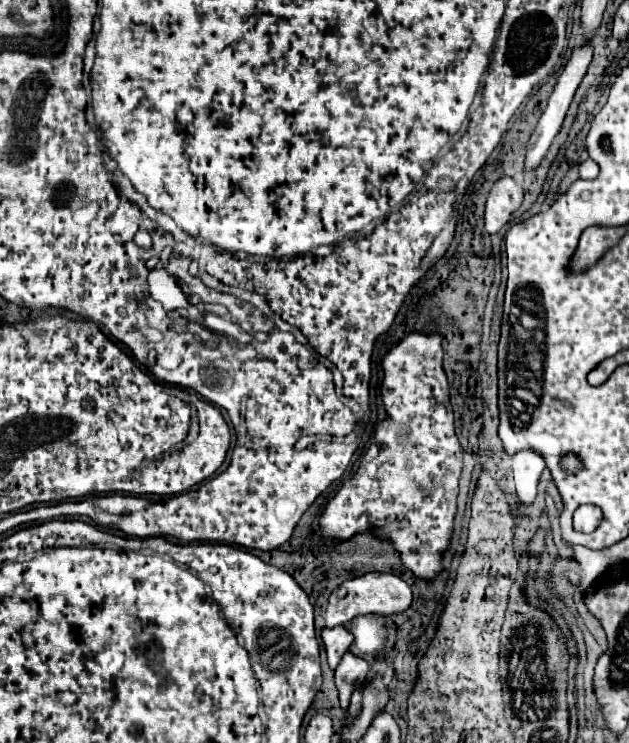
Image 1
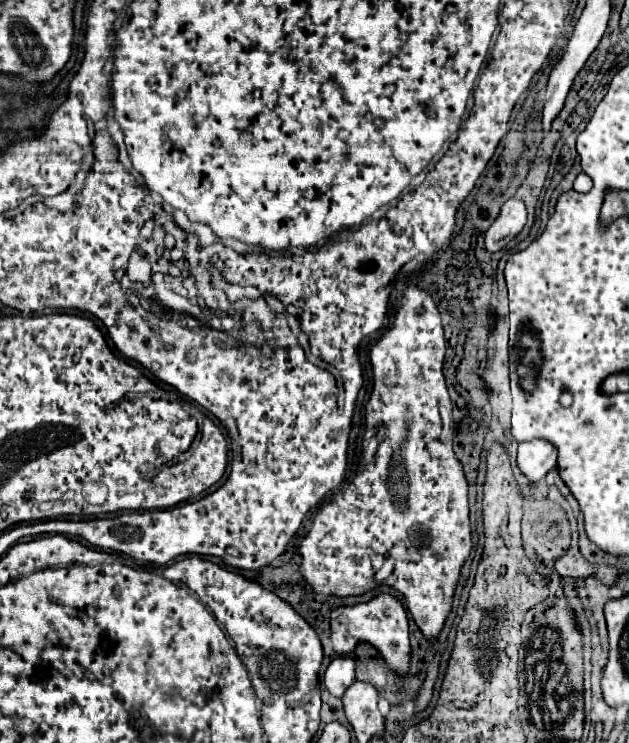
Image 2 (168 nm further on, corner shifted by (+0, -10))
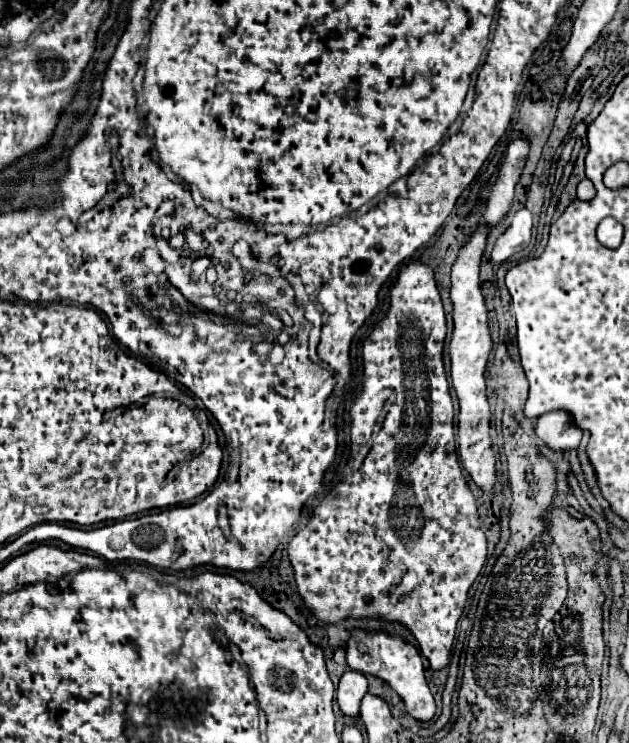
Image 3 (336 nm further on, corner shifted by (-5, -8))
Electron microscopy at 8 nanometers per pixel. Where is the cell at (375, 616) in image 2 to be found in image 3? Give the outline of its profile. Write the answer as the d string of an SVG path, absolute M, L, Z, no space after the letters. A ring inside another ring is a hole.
M355 632L347 644L347 664L355 672L371 674L387 682L401 696L405 704L405 712L411 718L419 722L431 722L435 718L435 700L429 692L429 686L423 674L421 656L413 644L407 644L401 638L393 638L383 632L377 632L377 634Z

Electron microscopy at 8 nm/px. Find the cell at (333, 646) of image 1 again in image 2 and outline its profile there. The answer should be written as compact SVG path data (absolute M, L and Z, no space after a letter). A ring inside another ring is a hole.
M336 656L326 672L324 672L324 686L334 694L342 696L342 692L354 682L354 660L350 656Z

